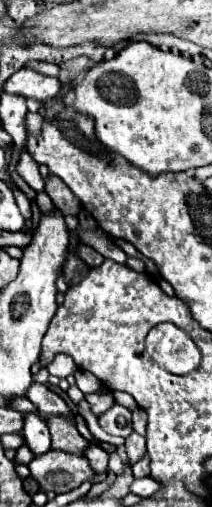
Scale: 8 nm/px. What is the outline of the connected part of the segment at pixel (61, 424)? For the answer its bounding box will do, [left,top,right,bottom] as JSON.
[46,415,90,455]

